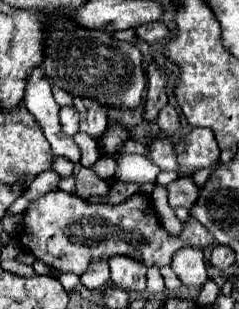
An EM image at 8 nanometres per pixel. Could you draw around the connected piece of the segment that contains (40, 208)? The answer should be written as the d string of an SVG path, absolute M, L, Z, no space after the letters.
M55 188L53 192L47 192L45 196L37 198L35 202L31 202L23 214L21 220L23 228L21 232L17 232L19 244L23 246L23 250L31 250L31 254L45 262L47 266L51 266L53 270L59 272L75 272L75 274L83 274L87 270L87 266L93 260L109 260L111 256L123 254L123 256L131 256L141 260L145 266L169 266L173 254L181 248L181 246L209 246L213 242L213 236L209 234L209 230L205 226L201 226L199 222L195 222L193 218L189 218L187 224L183 224L183 234L179 238L173 238L165 232L165 228L159 224L157 214L155 214L155 206L153 200L149 196L143 194L135 194L131 196L127 202L119 204L119 206L105 206L105 204L93 204L87 202L75 194L67 194L59 188Z

